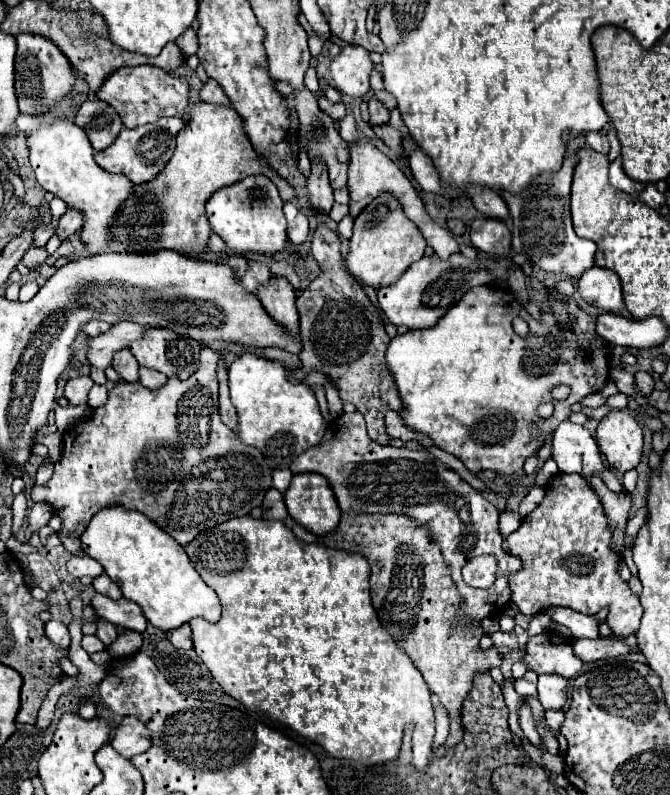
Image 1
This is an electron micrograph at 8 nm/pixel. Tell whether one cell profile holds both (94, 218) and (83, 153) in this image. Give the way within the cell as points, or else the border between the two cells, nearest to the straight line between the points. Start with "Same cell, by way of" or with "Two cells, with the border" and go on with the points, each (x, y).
Same cell, by way of (93, 216), (82, 168)

